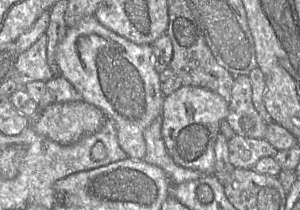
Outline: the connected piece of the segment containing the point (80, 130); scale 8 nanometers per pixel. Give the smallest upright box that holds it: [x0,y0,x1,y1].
[29,100,106,146]

